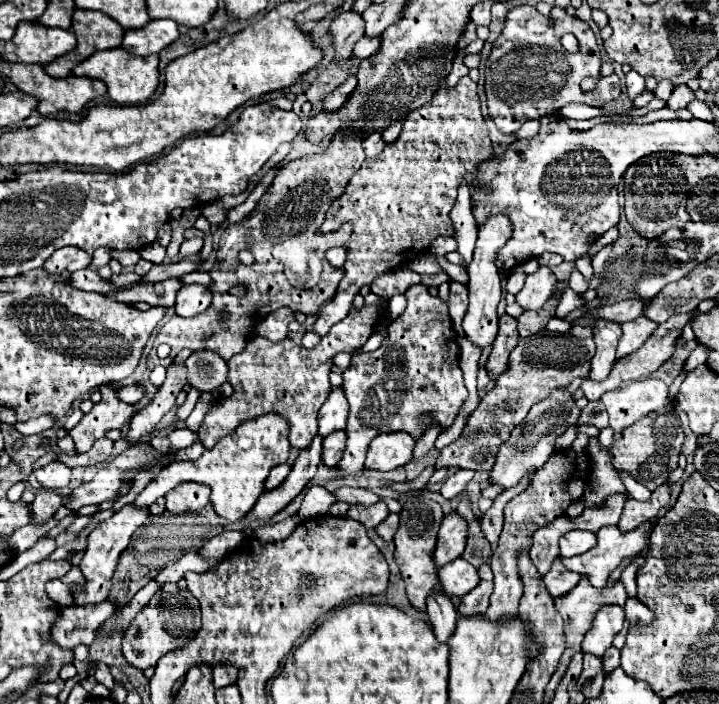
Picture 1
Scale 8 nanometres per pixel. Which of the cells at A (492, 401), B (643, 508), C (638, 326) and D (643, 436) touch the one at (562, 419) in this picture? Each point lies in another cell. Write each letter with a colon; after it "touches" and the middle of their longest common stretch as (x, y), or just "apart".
A: touches (521, 423)
B: apart
C: apart
D: apart

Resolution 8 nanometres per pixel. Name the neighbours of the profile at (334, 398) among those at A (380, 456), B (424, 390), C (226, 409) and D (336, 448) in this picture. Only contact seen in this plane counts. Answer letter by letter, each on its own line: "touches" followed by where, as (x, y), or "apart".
A: apart
B: touches (347, 407)
C: touches (319, 409)
D: touches (332, 433)

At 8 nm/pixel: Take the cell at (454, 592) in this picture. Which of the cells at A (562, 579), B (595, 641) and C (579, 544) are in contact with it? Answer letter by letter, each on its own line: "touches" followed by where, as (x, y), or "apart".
A: apart
B: apart
C: apart

